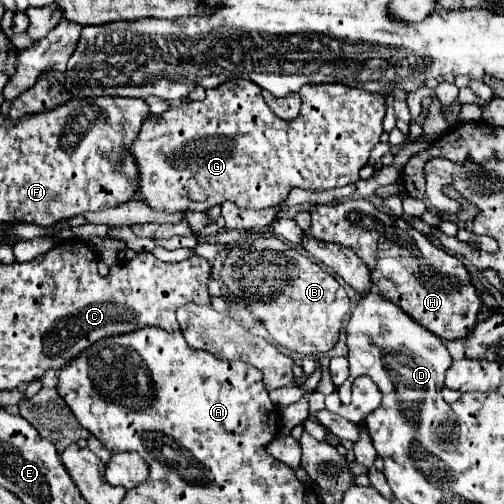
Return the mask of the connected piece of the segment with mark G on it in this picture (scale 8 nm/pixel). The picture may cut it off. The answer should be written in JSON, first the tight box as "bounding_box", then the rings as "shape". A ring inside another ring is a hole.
{"bounding_box":[132,79,386,213],"shape":[[[232,79],[228,83],[222,83],[216,89],[208,89],[204,101],[190,101],[190,103],[184,103],[180,107],[170,107],[160,117],[152,115],[152,117],[148,117],[144,121],[142,131],[138,133],[138,137],[132,143],[132,157],[136,159],[136,165],[138,165],[138,171],[140,171],[140,183],[138,183],[140,199],[148,207],[152,207],[154,211],[160,211],[160,213],[208,211],[216,203],[222,205],[224,201],[234,201],[242,209],[266,209],[266,207],[274,207],[274,205],[282,203],[288,197],[292,187],[322,191],[322,189],[334,189],[334,187],[344,187],[344,185],[356,183],[358,181],[358,171],[368,163],[370,151],[380,141],[384,113],[386,113],[386,99],[380,93],[368,93],[368,91],[352,89],[352,87],[346,87],[346,85],[340,85],[340,83],[324,83],[324,85],[302,87],[302,109],[300,109],[300,115],[296,119],[292,119],[292,121],[282,121],[280,117],[276,117],[270,111],[270,107],[266,105],[266,101],[262,97],[262,89],[256,83],[246,81],[246,79]]]}

